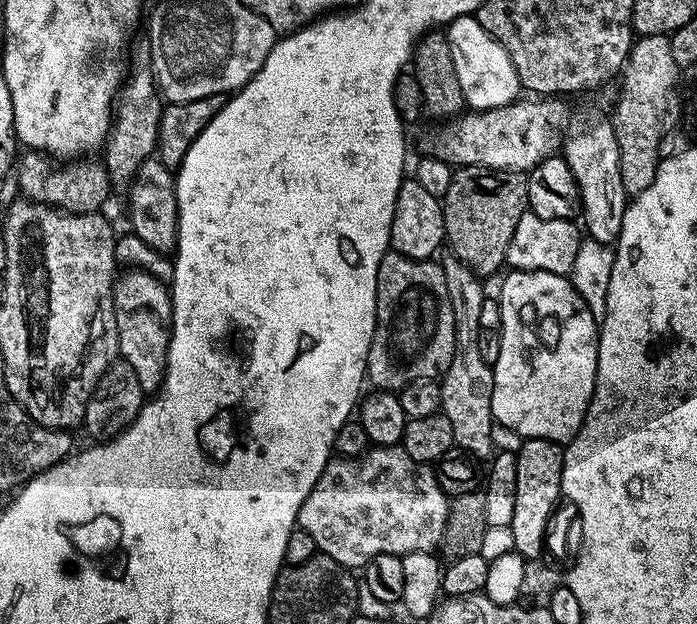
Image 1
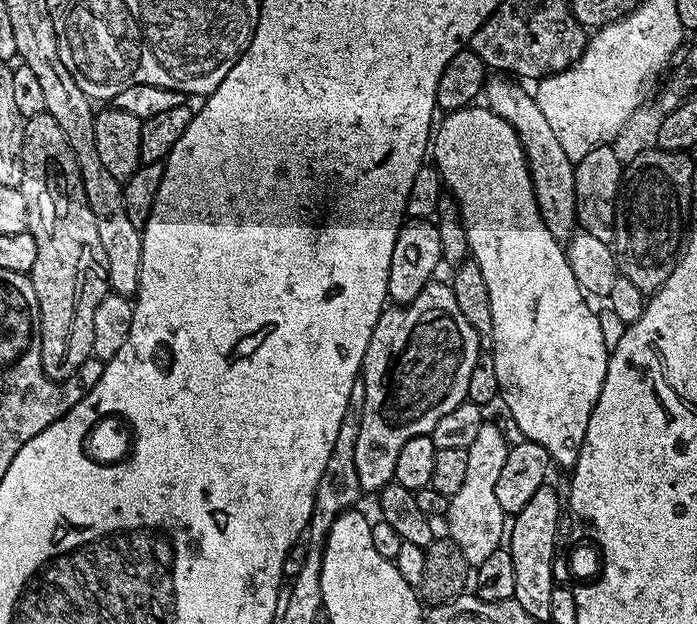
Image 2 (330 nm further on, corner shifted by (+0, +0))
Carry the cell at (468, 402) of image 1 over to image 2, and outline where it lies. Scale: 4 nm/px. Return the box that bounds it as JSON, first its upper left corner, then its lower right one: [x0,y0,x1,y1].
[447,422,510,566]

